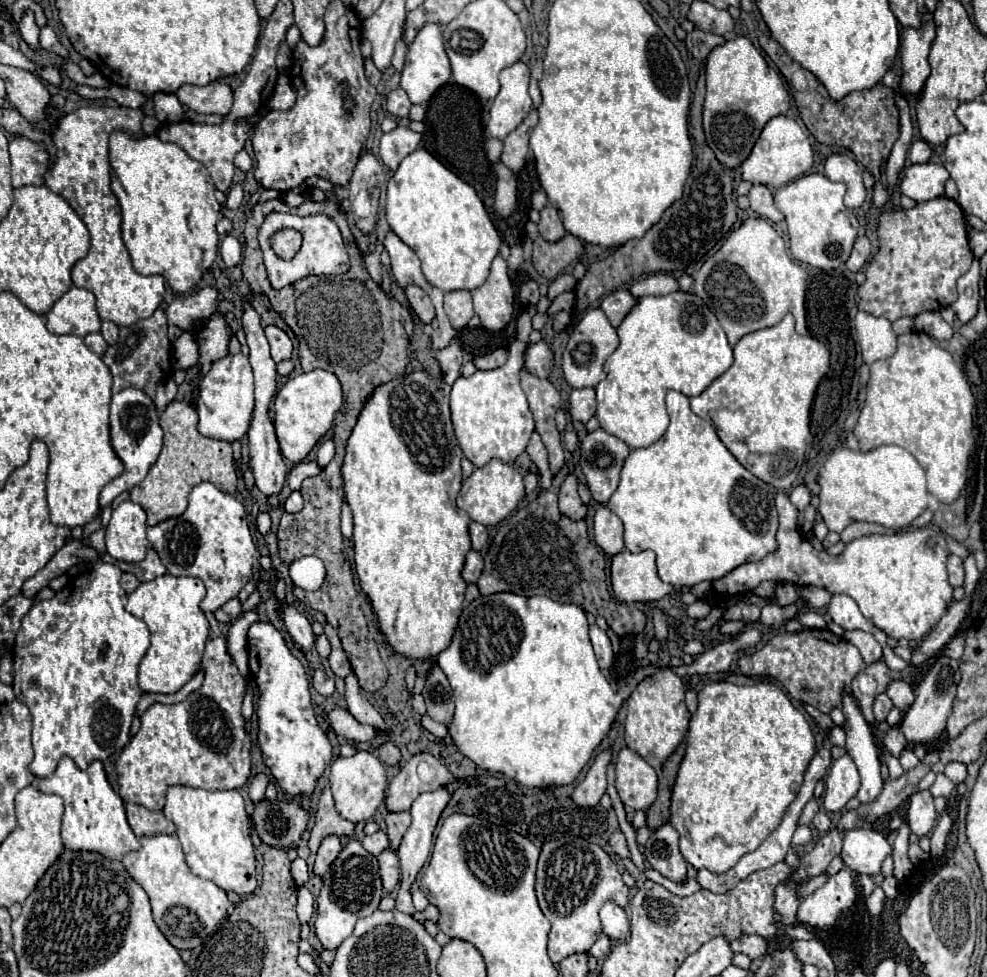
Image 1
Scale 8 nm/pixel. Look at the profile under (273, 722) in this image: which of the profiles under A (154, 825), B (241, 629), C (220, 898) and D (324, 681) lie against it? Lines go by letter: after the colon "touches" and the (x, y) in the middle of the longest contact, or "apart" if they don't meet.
A: apart
B: touches (246, 647)
C: apart
D: touches (310, 682)

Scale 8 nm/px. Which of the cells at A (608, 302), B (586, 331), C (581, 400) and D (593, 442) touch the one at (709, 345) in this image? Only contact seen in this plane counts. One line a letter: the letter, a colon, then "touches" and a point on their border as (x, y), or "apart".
A: touches (627, 313)
B: touches (608, 357)
C: touches (595, 400)
D: touches (616, 437)

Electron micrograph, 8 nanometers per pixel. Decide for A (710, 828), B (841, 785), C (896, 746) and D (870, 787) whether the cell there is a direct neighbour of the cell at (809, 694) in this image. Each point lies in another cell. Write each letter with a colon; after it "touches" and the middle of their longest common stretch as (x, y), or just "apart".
A: touches (783, 690)
B: apart
C: apart
D: touches (842, 697)

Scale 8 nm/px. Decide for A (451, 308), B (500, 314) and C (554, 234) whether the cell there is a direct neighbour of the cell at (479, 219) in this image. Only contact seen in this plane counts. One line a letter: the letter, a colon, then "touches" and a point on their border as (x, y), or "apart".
A: touches (458, 289)
B: touches (488, 274)
C: apart

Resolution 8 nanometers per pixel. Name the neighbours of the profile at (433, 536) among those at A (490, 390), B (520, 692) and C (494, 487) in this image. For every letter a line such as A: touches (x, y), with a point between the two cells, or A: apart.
A: touches (452, 425)
B: touches (453, 633)
C: touches (458, 506)

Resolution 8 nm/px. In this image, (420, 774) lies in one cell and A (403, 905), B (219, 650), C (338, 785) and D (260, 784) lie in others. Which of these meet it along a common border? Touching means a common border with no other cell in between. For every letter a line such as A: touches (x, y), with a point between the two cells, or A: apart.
A: touches (423, 793)
B: apart
C: touches (385, 791)
D: apart

